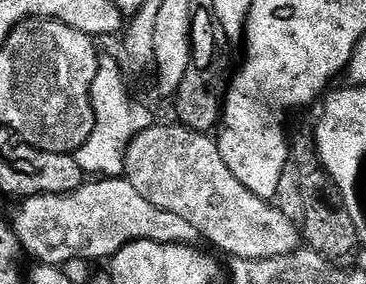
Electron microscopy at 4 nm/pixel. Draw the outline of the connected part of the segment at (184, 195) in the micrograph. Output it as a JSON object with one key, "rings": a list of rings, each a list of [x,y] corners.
{"rings":[[[154,124],[139,135],[135,135],[126,150],[124,177],[155,208],[175,212],[183,216],[196,228],[198,235],[217,246],[227,256],[241,259],[271,259],[291,254],[301,244],[301,232],[298,225],[274,203],[255,196],[243,185],[237,184],[234,174],[222,160],[216,141],[206,134],[189,130],[183,125],[161,126]]]}

